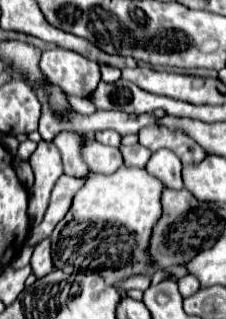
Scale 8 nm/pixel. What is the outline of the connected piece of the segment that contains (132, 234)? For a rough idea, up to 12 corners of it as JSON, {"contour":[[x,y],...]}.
{"contour":[[89,176],[51,234],[55,268],[111,284],[161,268],[163,182]]}

